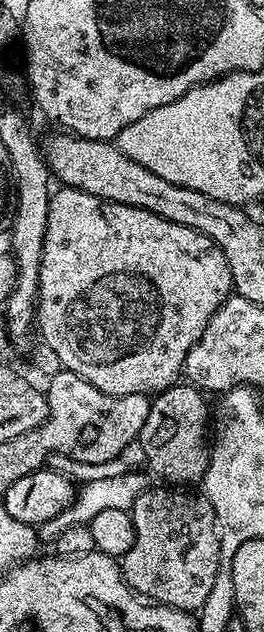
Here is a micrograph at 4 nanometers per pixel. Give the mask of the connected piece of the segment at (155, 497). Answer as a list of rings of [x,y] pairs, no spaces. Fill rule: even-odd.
[[[156,487],[149,488],[148,491],[144,492],[142,495],[138,497],[138,499],[135,500],[135,503],[132,505],[132,508],[130,510],[132,514],[132,518],[134,519],[134,525],[135,525],[135,543],[134,547],[130,549],[130,551],[125,555],[125,557],[122,558],[122,568],[124,571],[124,580],[127,581],[128,586],[130,586],[135,593],[140,594],[141,597],[150,600],[155,601],[158,605],[169,605],[170,607],[174,607],[175,609],[181,609],[182,611],[186,611],[187,613],[195,614],[197,611],[203,610],[204,604],[206,603],[206,598],[210,596],[210,591],[214,588],[214,583],[218,579],[218,575],[220,572],[222,572],[222,562],[220,560],[220,527],[216,524],[216,512],[214,511],[214,507],[210,503],[210,499],[208,497],[205,497],[203,492],[196,491],[196,493],[188,493],[192,491],[187,491],[184,489],[175,489],[172,487],[160,487],[164,489],[156,489]]]

